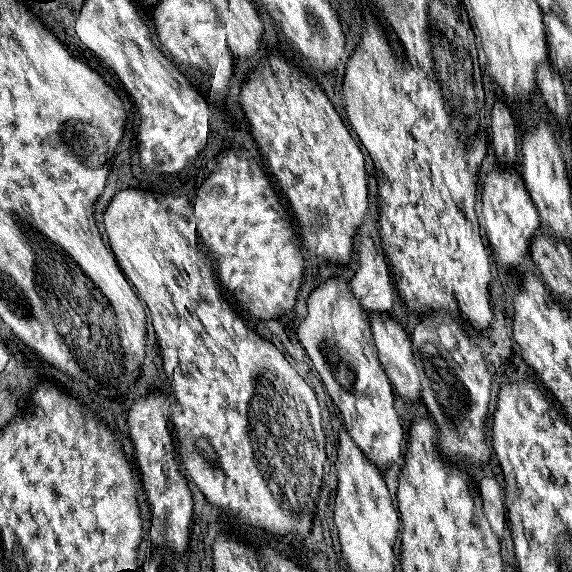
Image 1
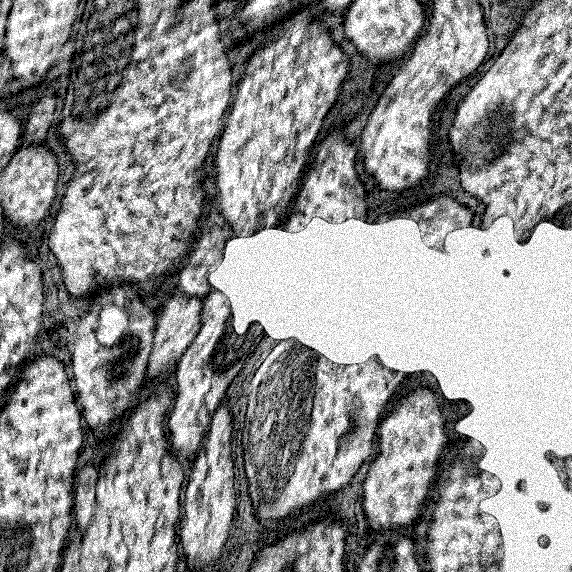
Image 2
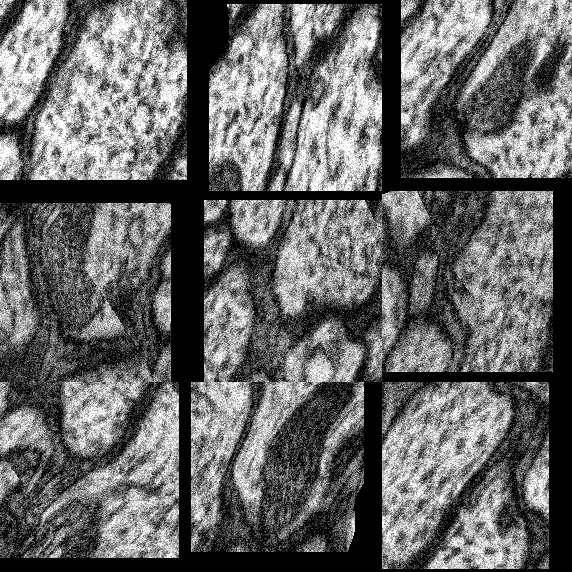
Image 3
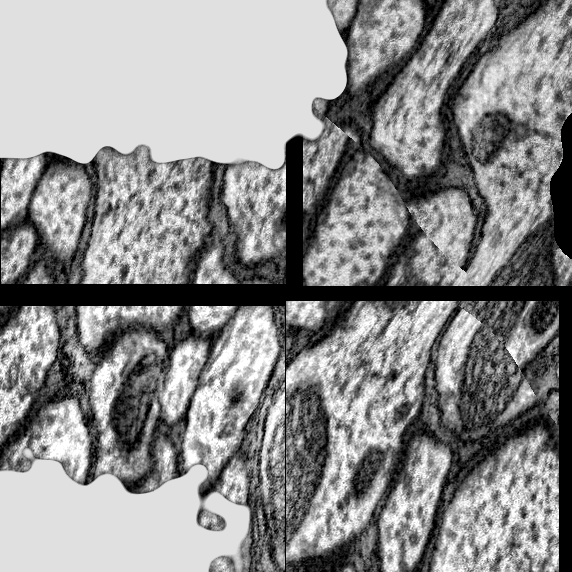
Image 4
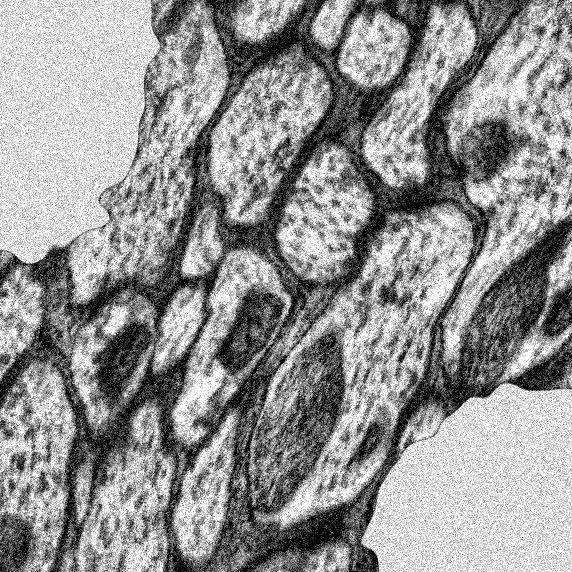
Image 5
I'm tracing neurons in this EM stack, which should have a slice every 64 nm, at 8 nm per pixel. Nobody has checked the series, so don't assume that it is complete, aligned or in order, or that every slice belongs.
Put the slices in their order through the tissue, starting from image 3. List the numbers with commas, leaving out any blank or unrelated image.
3, 2, 5, 1, 4

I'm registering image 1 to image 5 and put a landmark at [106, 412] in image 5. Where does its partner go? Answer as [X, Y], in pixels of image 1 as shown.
[464, 429]

